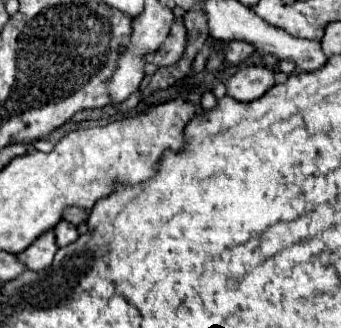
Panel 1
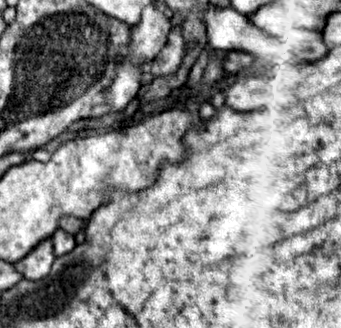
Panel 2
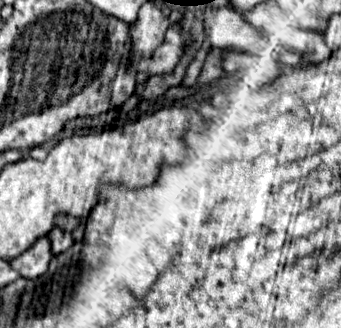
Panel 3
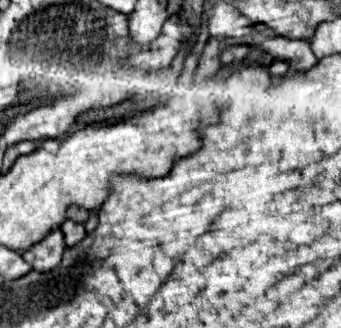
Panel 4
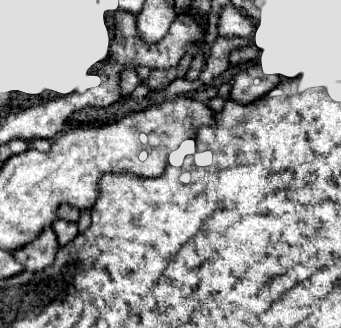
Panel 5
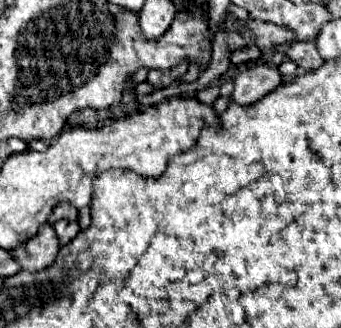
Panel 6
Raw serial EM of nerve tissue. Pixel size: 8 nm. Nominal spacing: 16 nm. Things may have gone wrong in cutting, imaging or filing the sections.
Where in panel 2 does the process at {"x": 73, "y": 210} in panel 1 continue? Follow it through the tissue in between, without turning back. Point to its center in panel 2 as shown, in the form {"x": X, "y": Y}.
{"x": 71, "y": 225}

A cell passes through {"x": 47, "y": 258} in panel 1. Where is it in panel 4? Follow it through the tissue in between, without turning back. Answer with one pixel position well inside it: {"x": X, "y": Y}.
{"x": 45, "y": 257}

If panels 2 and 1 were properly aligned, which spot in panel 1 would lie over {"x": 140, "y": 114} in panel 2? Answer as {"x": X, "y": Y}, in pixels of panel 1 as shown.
{"x": 143, "y": 105}

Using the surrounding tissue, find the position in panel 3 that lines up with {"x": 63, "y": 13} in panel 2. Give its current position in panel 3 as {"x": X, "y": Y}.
{"x": 61, "y": 12}

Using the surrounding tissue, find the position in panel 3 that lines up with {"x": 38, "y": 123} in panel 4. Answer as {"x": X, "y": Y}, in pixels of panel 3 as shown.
{"x": 25, "y": 131}

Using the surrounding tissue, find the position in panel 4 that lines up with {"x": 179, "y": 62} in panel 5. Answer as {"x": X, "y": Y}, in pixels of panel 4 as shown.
{"x": 171, "y": 63}

